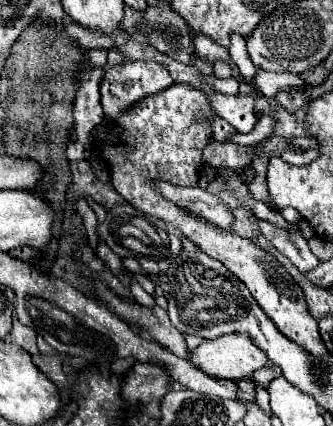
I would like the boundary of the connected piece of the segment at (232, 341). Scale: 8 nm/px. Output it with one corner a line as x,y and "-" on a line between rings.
225,334
215,340
205,340
189,352
187,360
207,376
223,380
247,378
269,364
265,354
245,334

